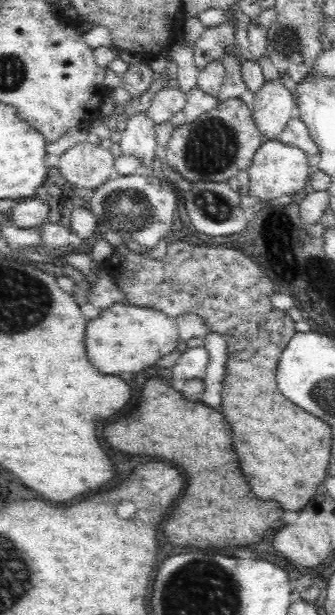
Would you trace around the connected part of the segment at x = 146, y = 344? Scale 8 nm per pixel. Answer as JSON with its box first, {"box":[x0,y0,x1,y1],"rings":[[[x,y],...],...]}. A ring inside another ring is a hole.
{"box":[84,301,179,374],"rings":[[[124,301],[110,304],[100,310],[97,318],[86,322],[84,346],[86,356],[102,374],[124,374],[124,372],[152,371],[158,358],[171,354],[179,341],[178,325],[175,318],[162,311]]]}

